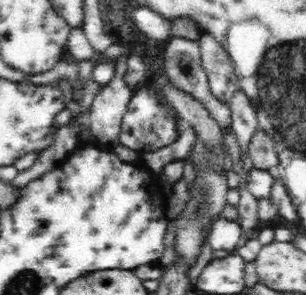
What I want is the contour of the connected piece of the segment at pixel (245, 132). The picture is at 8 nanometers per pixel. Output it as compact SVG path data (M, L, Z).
M241 88L234 93L230 107L230 128L236 134L238 145L240 145L240 161L244 161L249 156L248 147L252 143L252 137L258 129L257 114L250 103L250 98L246 97Z

